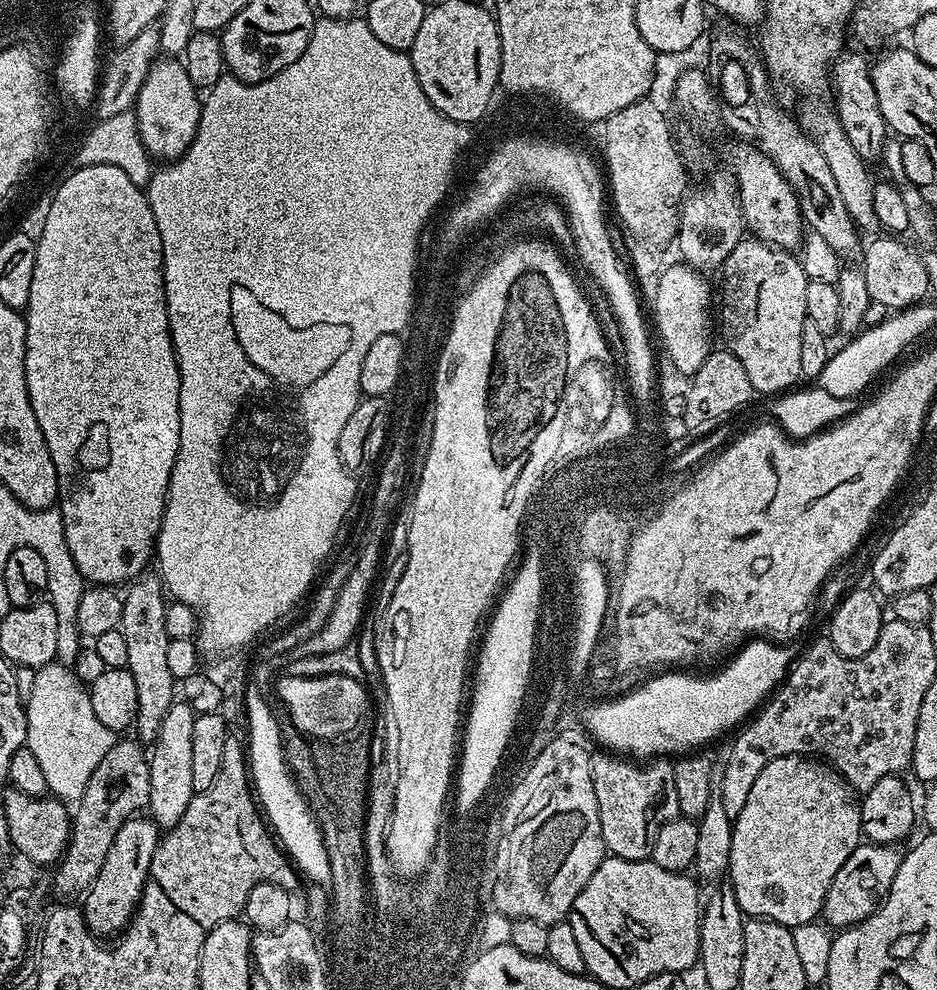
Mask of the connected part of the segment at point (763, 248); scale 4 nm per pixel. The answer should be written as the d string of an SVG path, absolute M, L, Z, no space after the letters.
M745 238L738 242L738 246L734 246L734 250L730 250L730 254L722 265L723 272L720 308L720 332L724 335L723 347L733 352L738 362L742 362L742 367L750 378L753 393L787 393L795 385L792 383L801 379L802 330L805 320L808 319L806 286L809 279L801 261L787 248L777 248L776 245L768 244L764 240Z

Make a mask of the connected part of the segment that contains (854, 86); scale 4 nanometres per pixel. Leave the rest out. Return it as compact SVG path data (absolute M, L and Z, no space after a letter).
M841 51L830 69L830 93L836 99L834 111L840 119L840 125L850 138L850 146L858 150L866 162L879 161L883 154L884 140L890 136L890 129L884 123L884 115L878 106L878 94L874 90L870 60L860 52Z

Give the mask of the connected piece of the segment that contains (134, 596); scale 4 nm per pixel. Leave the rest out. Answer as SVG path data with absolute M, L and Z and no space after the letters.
M141 575L127 585L128 593L125 591L122 596L124 605L119 630L126 638L127 669L134 678L134 684L138 690L134 732L137 732L135 735L141 741L152 742L159 735L163 719L166 718L166 714L174 703L172 691L175 688L177 691L178 682L170 674L170 658L166 654L169 641L166 630L166 610L168 609L166 589L159 575L148 575Z

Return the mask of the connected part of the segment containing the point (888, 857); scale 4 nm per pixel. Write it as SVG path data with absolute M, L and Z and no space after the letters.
M871 842L860 843L854 854L850 854L850 858L842 862L842 870L838 870L827 890L822 913L823 923L832 930L852 928L862 923L870 913L880 907L880 901L894 882L894 874L898 874L901 859L902 852L899 847Z

